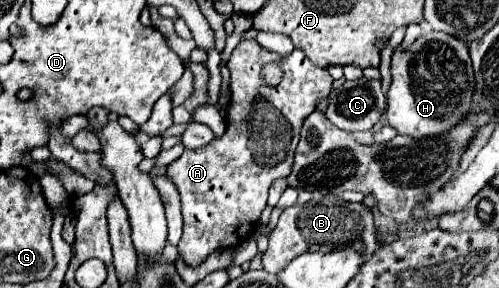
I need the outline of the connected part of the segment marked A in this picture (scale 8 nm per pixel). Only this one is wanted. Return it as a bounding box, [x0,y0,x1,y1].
[167,41,333,267]

